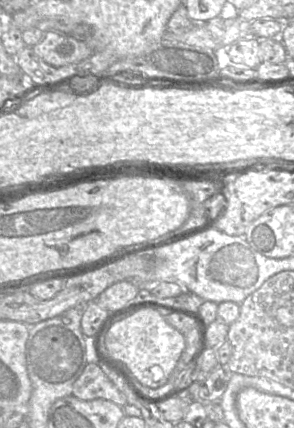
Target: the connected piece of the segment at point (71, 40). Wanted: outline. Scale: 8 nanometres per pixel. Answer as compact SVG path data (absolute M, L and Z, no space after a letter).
M52 31L45 33L43 39L32 48L38 57L53 67L61 67L72 63L79 63L93 54L93 51L88 47L85 41L72 35Z

